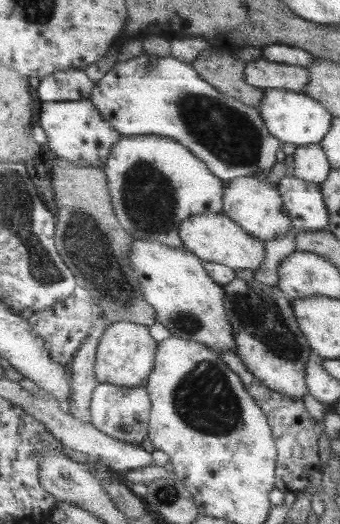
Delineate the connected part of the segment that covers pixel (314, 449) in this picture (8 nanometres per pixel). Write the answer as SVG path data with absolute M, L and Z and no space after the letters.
M235 351L219 353L220 357L228 363L229 368L240 375L249 394L252 394L253 399L257 400L257 405L260 405L268 415L278 452L276 488L283 493L290 491L294 494L298 491L310 491L311 488L317 488L323 482L323 466L319 458L319 438L324 432L323 425L305 410L301 398L289 398L277 393L267 387L262 380L256 378L252 372L249 372L242 358Z

